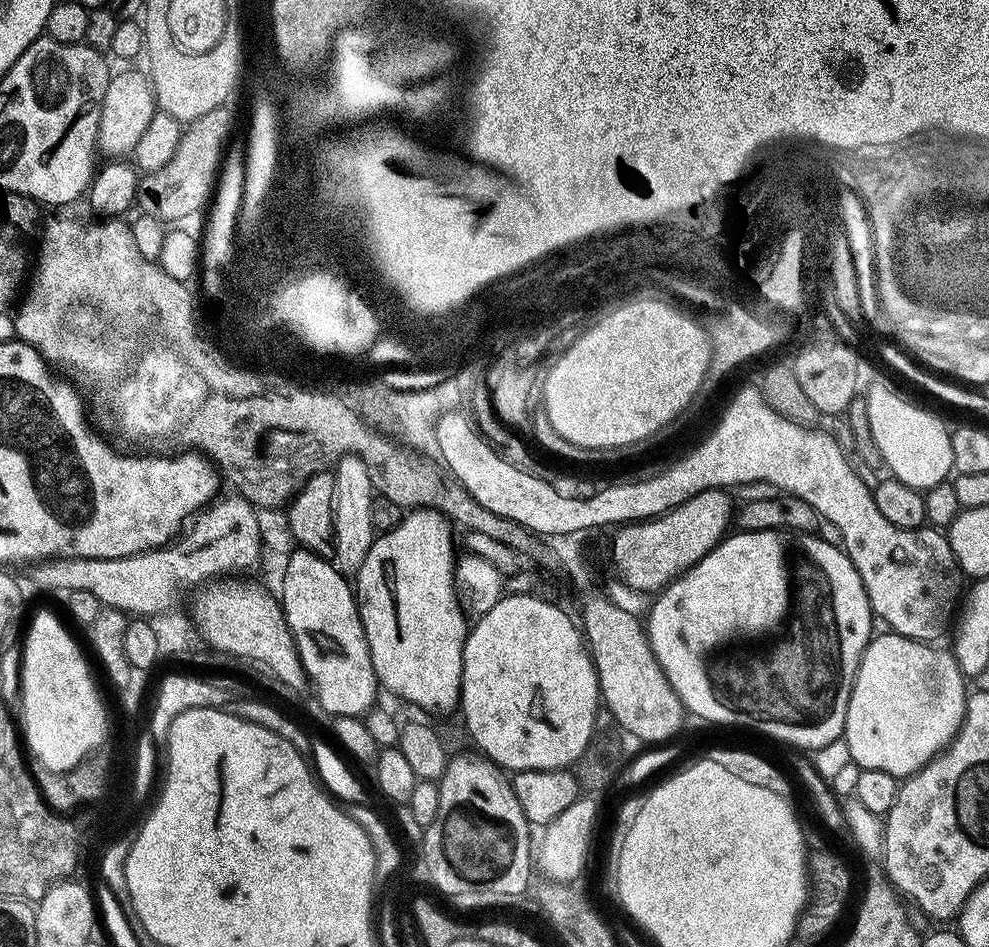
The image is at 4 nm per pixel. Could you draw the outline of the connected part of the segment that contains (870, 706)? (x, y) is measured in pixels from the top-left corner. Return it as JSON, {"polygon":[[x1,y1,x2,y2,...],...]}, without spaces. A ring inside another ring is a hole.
{"polygon":[[891,630,885,633,885,636,877,635,872,639,864,651,850,694,842,739,849,744,852,762,861,770,869,768,885,771,897,778,907,778,919,768,925,768,952,743,964,721,964,706,969,693,964,692,966,677,951,651,943,652,936,648,940,646,911,640]]}

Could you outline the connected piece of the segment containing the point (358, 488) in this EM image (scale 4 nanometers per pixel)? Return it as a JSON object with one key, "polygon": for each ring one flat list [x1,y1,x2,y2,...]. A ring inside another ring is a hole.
{"polygon":[[344,456,334,466,336,477,336,502,332,506,334,522,334,550,330,557,343,576,355,577,356,571,366,562,370,546,376,541,378,531,372,521,374,489,367,466,357,456]]}

